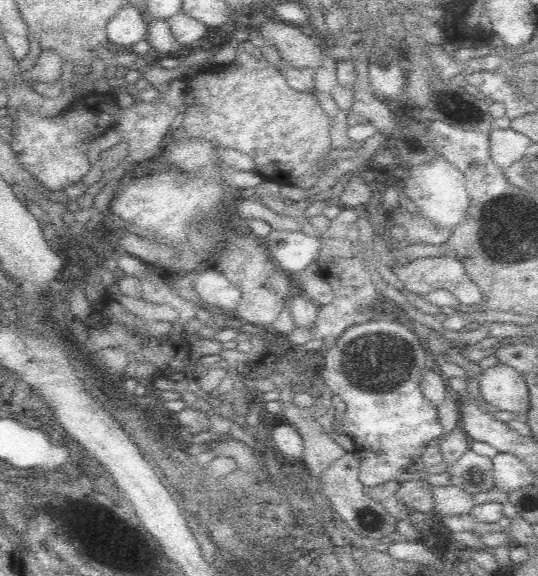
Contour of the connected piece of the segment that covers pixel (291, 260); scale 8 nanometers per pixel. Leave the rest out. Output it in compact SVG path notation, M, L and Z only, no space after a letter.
M286 228L272 229L262 238L278 266L295 276L301 274L318 257L321 239L304 234L301 230L287 231Z

